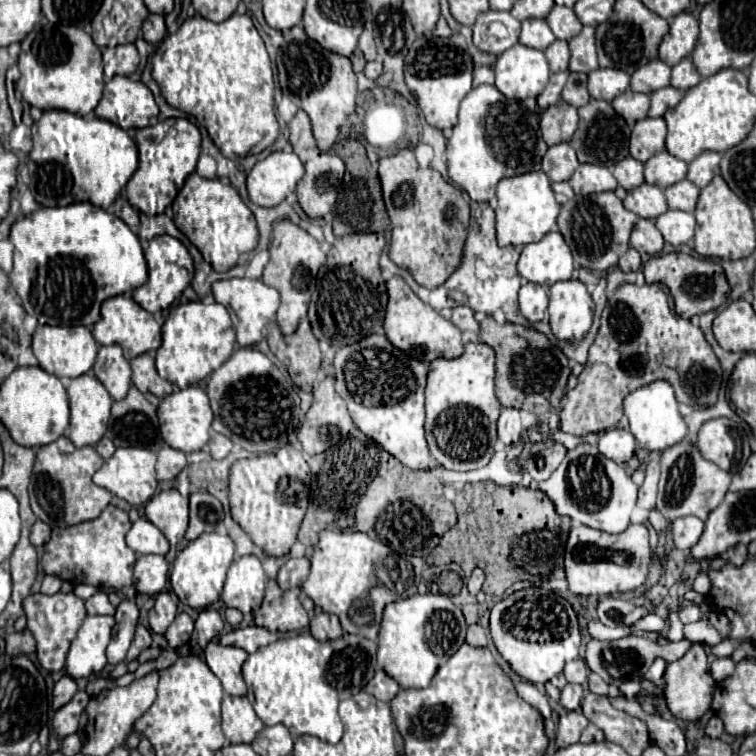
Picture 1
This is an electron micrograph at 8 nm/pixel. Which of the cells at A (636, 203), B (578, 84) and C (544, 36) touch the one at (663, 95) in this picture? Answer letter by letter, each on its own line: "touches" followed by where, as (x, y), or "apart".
A: apart
B: apart
C: apart

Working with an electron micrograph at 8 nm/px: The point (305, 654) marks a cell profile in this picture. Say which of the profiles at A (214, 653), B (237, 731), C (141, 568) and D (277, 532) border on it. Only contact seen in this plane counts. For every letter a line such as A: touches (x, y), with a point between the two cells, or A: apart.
A: touches (243, 675)
B: touches (254, 710)
C: apart
D: apart

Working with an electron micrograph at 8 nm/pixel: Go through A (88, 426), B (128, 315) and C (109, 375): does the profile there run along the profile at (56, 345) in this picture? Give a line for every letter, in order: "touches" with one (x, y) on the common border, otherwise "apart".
A: touches (82, 374)
B: touches (94, 337)
C: touches (95, 358)

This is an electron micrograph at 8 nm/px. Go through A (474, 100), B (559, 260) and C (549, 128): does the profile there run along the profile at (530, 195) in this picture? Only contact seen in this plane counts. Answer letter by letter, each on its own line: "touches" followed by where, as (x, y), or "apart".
A: touches (514, 175)
B: touches (540, 238)
C: apart

